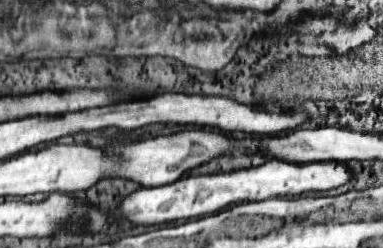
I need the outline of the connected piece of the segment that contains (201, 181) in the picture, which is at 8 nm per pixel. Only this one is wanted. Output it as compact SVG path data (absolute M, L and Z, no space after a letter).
M273 159L253 169L187 177L187 179L177 179L175 183L169 183L163 187L151 187L151 189L143 187L131 193L129 197L125 197L121 203L121 209L123 209L123 215L137 225L159 225L159 223L177 221L177 219L213 215L229 205L243 203L243 201L261 201L269 197L297 197L309 191L329 191L353 181L355 177L357 173L345 163L327 161L327 163L293 165L293 163Z

